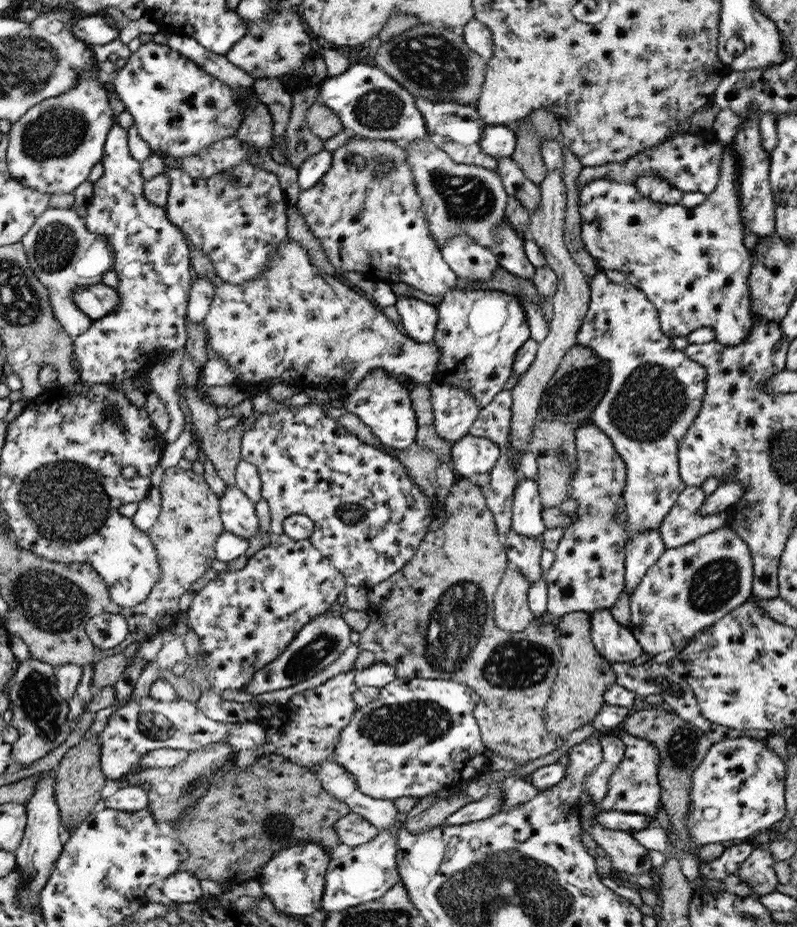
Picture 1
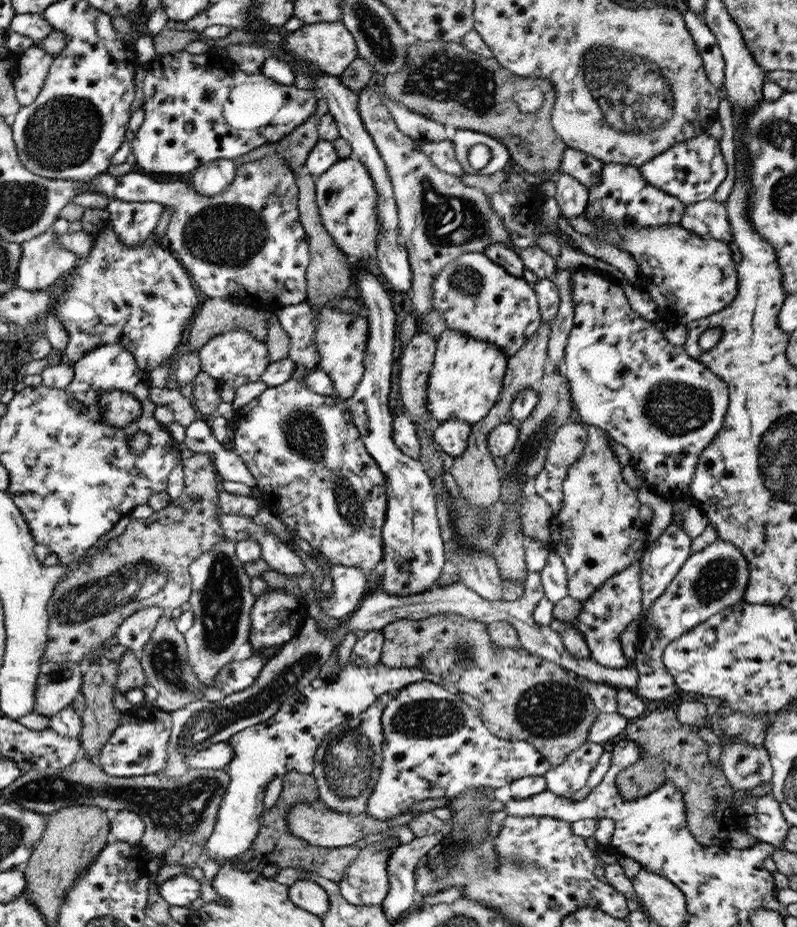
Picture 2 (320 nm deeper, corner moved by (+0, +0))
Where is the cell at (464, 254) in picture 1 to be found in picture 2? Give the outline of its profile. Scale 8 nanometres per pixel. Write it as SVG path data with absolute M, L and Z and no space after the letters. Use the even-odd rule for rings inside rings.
M464 253L458 260L448 262L434 277L431 289L432 308L444 316L447 328L465 332L472 338L484 342L491 342L496 348L502 350L508 358L515 356L535 336L542 325L539 297L537 292L532 292L530 283L523 277L518 278L509 273L503 266L492 259L488 259L488 256L483 253Z

